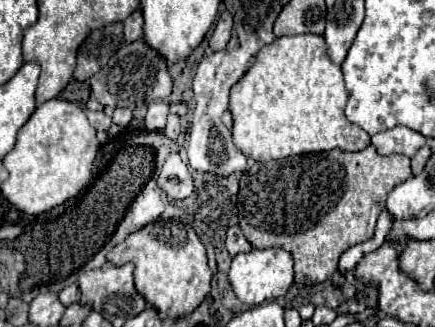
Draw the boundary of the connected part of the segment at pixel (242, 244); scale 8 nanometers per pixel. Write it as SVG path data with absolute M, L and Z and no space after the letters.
M233 225L233 227L227 229L227 241L225 241L225 245L227 245L227 251L231 253L231 257L235 257L237 253L253 249L253 245L243 237L239 225Z

